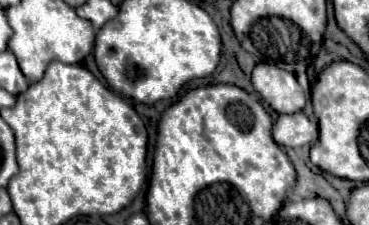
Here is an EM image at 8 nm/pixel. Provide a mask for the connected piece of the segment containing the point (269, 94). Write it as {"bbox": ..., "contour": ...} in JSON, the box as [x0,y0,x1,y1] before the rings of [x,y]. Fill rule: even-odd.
{"bbox":[251,64,307,114],"contour":[[[257,64],[251,82],[277,114],[293,114],[305,108],[307,100],[297,78],[275,64]]]}

